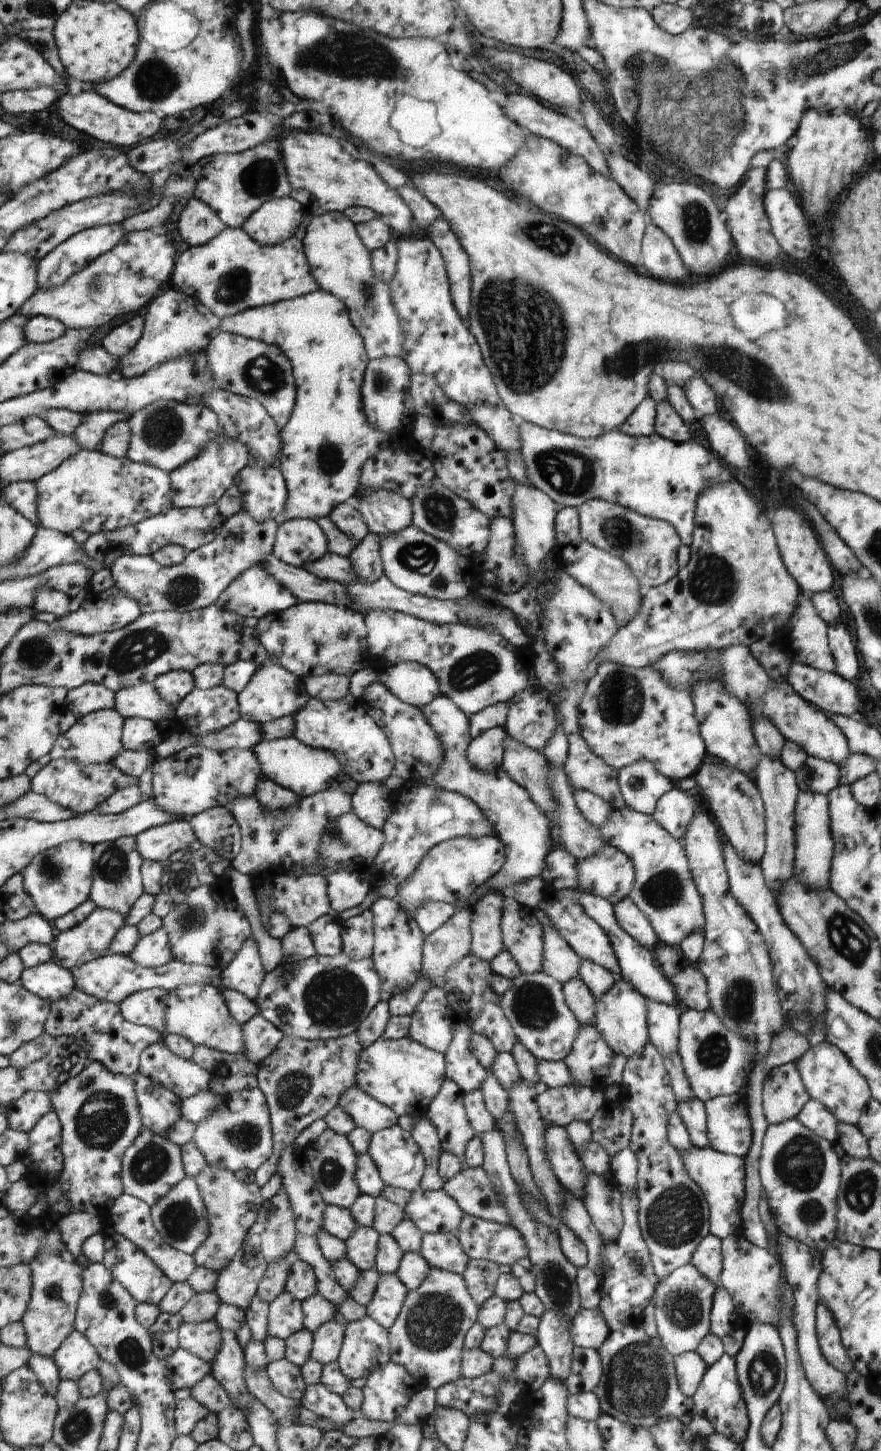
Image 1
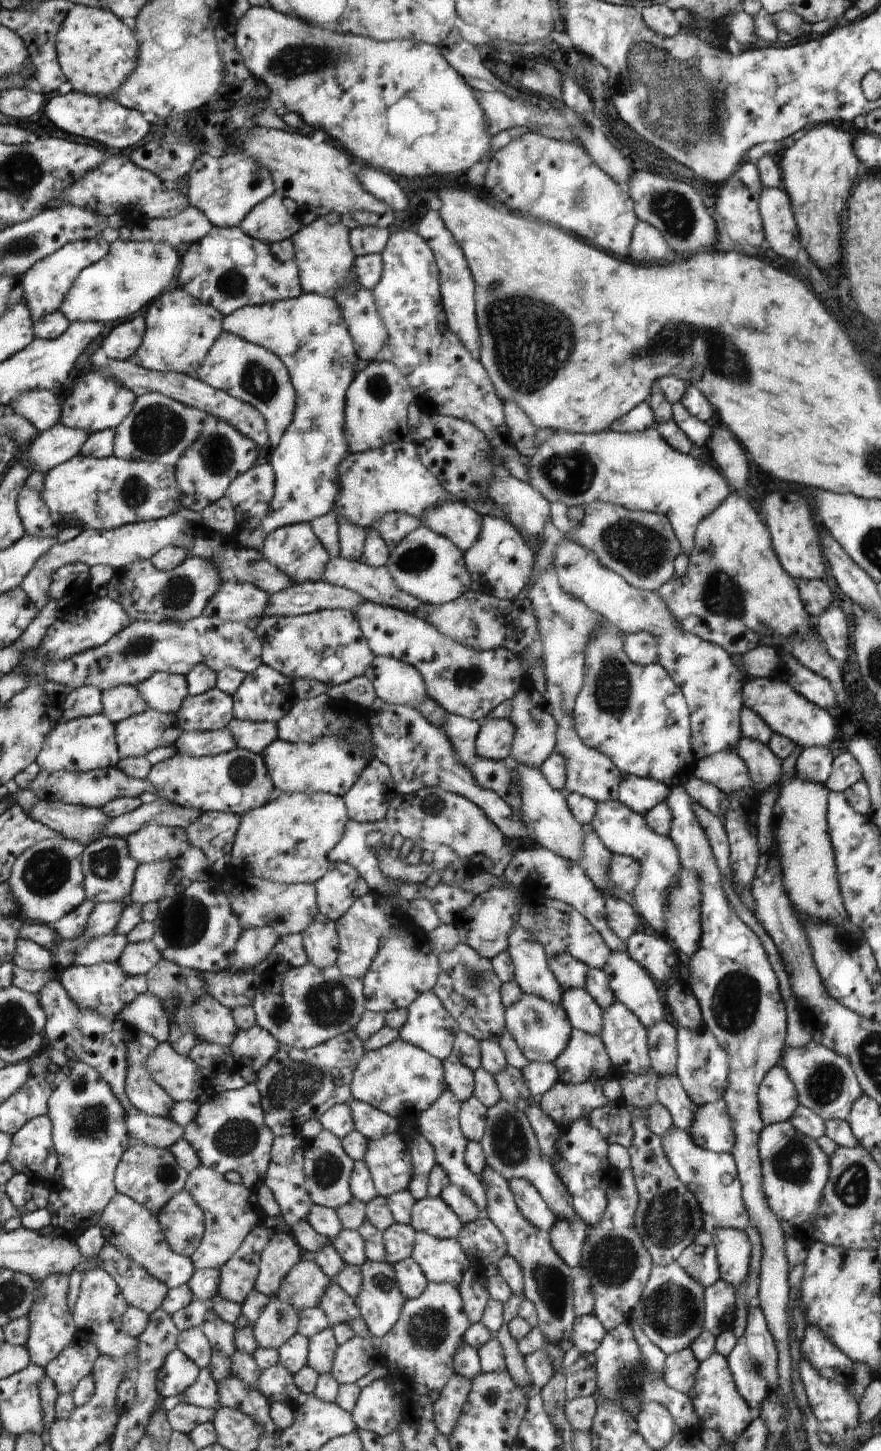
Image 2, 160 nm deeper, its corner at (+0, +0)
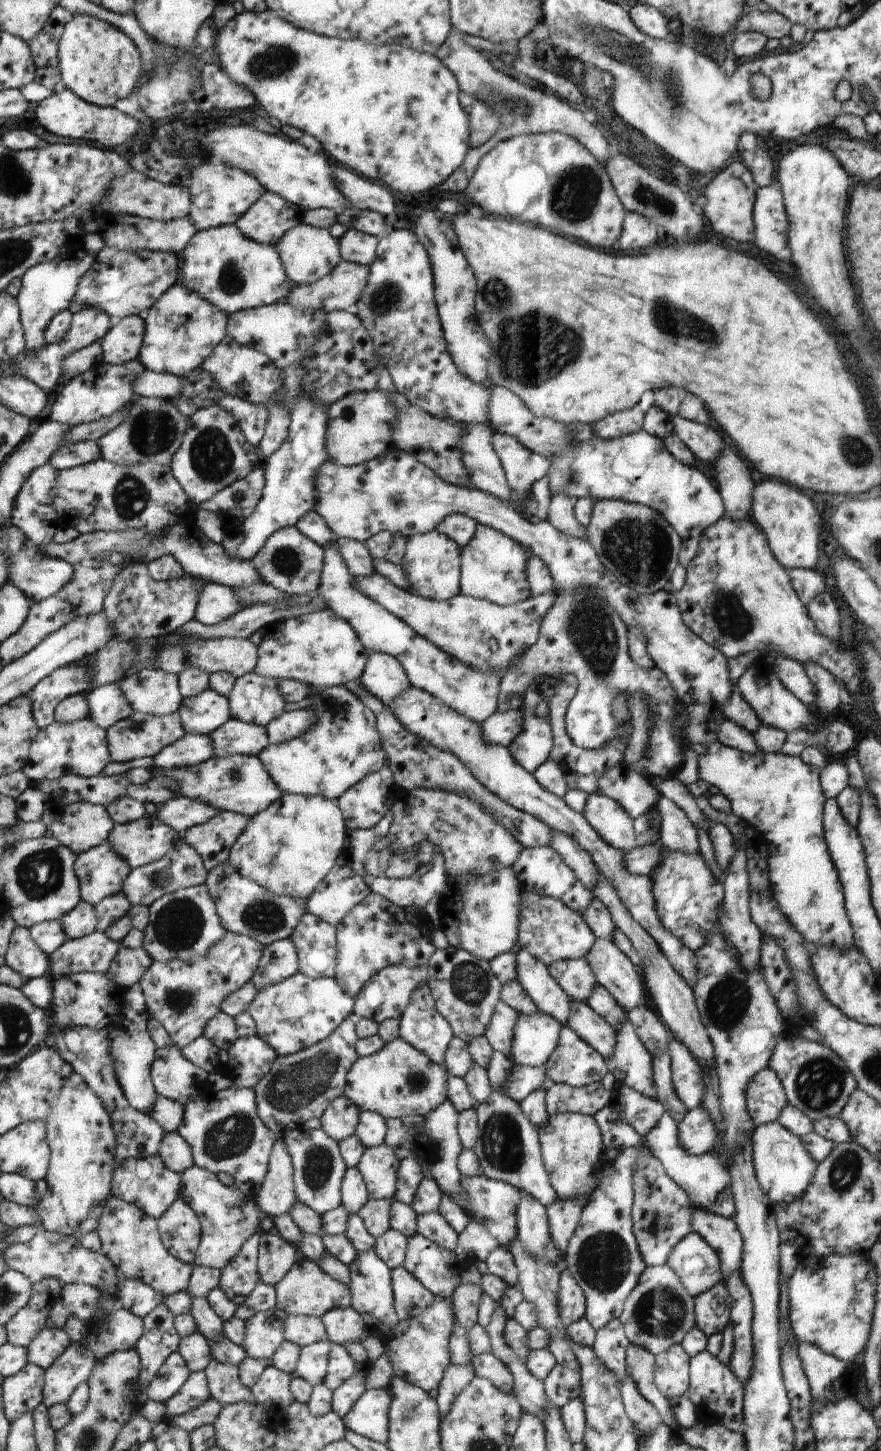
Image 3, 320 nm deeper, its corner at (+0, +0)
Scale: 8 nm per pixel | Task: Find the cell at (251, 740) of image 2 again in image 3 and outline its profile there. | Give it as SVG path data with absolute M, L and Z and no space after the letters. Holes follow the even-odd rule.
M232 717L208 736L211 738L213 755L220 758L227 754L257 756L268 744L265 727L243 723Z

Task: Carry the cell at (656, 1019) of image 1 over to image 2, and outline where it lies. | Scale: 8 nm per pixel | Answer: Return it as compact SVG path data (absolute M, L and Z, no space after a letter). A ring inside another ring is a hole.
M611 950L607 963L602 970L608 977L609 987L612 989L616 1000L625 1004L626 1008L629 1008L646 1028L659 1023L668 1014L665 1004L658 996L656 982L628 952Z

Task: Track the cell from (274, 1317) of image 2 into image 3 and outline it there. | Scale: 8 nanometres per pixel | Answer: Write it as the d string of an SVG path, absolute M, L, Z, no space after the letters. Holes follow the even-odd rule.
M274 1308L260 1311L245 1321L245 1335L241 1347L246 1357L263 1361L271 1359L278 1346L285 1341L283 1322L287 1312Z

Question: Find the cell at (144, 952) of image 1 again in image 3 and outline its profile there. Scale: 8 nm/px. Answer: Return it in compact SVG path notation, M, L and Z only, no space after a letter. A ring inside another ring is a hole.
M143 946L137 949L121 947L107 972L107 977L122 990L126 990L140 982L152 962L152 957Z

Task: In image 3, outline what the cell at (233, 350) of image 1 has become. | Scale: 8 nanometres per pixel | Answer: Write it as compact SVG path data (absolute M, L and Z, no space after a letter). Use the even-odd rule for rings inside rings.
M229 334L222 339L220 344L217 344L213 354L201 364L201 367L212 374L219 388L226 394L249 400L255 405L267 406L269 417L258 448L260 448L260 455L263 459L278 451L281 444L289 438L290 410L292 408L292 399L286 397L284 372L265 353L242 346Z

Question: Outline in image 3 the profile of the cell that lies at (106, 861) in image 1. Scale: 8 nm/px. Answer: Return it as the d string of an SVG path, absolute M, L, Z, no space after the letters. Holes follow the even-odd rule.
M106 840L97 847L80 853L75 858L73 870L78 877L81 900L96 906L103 898L119 893L123 889L123 880L131 871L131 868L111 847L111 842Z

